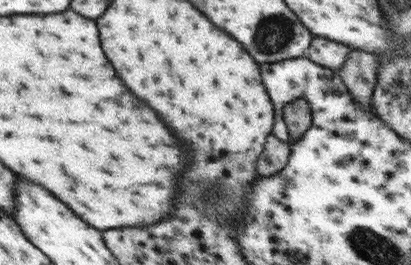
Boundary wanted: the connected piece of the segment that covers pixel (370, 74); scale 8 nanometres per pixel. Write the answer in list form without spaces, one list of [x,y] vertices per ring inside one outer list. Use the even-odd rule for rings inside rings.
[[[352,50],[346,63],[338,70],[358,105],[371,107],[371,95],[377,80],[378,68],[377,55]]]

